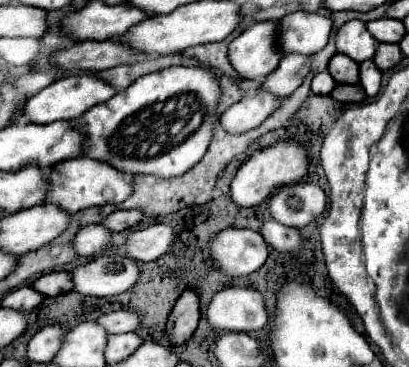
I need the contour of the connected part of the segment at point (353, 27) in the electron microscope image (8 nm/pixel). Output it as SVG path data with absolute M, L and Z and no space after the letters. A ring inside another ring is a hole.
M348 21L336 31L336 49L338 53L348 55L356 63L372 59L376 53L376 39L368 33L364 21ZM348 49L364 49L364 51L348 51Z

